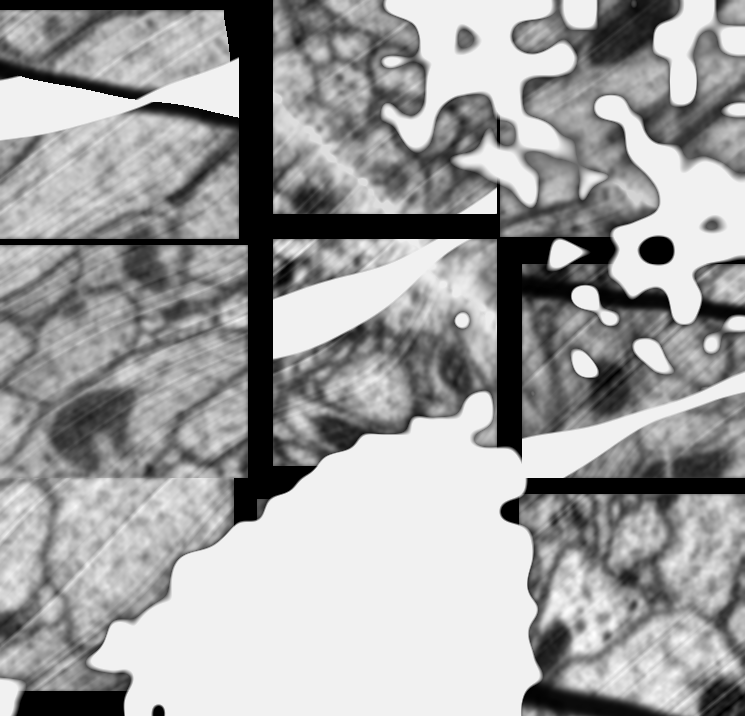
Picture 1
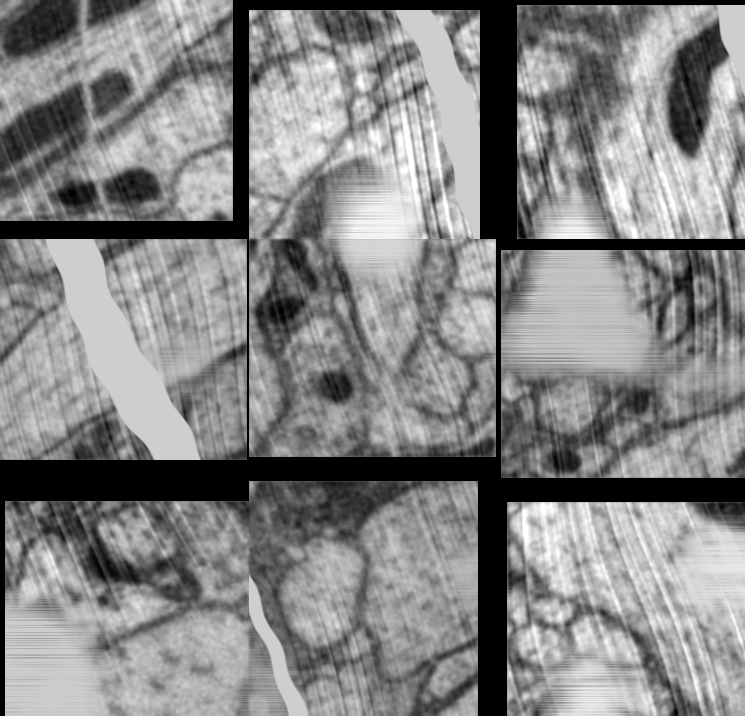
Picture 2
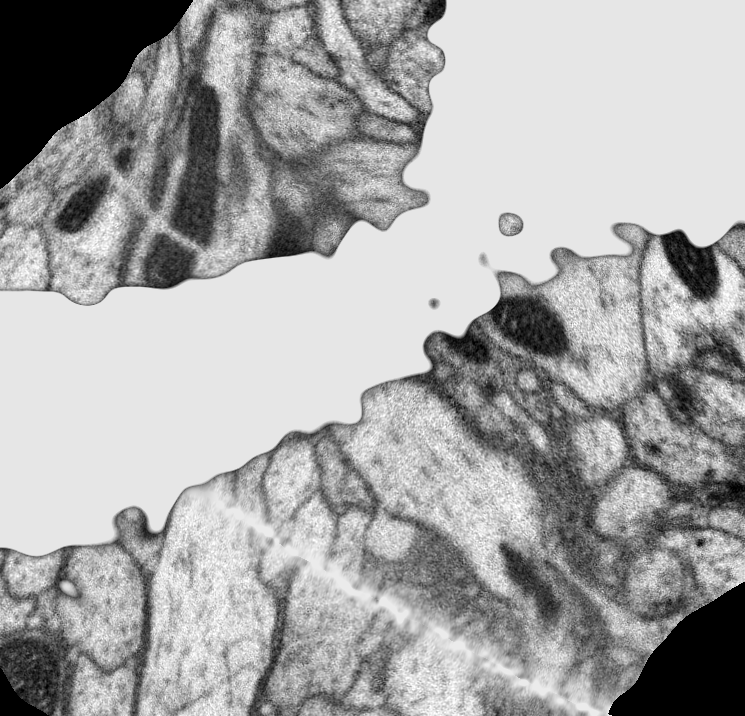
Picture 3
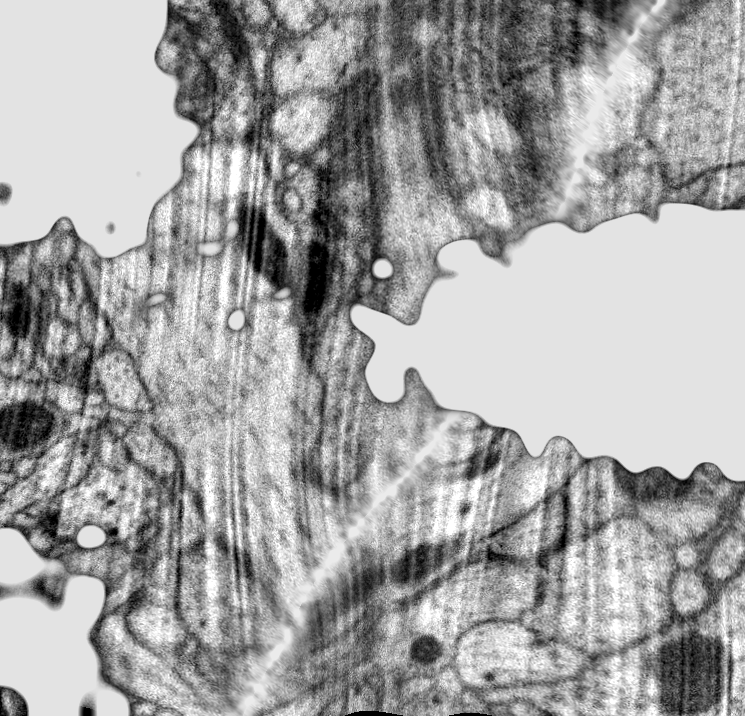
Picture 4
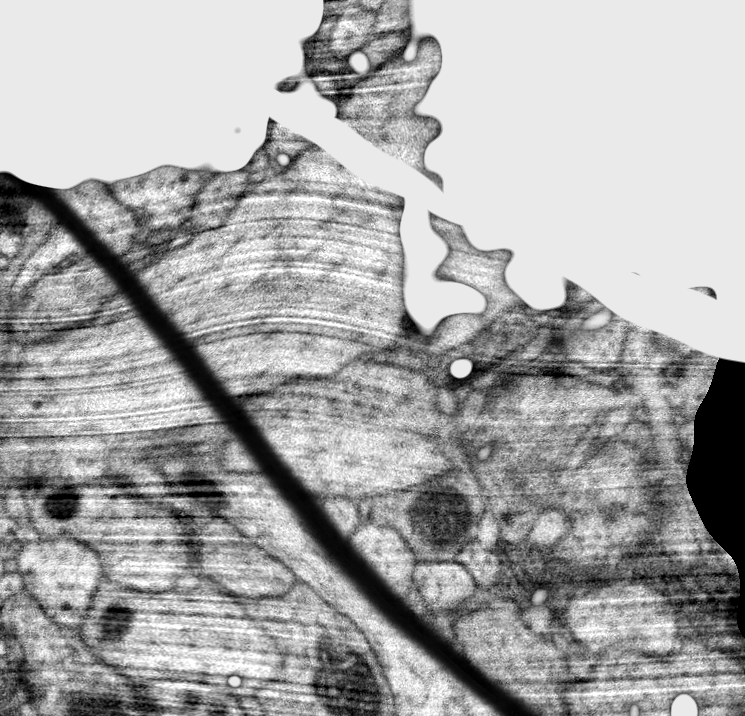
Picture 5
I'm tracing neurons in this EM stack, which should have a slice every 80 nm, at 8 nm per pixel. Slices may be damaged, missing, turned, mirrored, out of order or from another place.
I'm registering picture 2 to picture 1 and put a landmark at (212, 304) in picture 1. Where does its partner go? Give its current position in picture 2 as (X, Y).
(405, 46)

